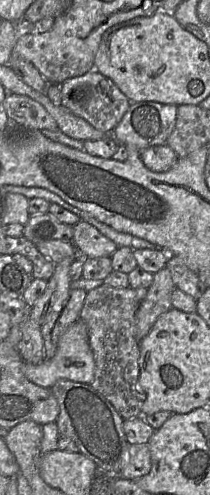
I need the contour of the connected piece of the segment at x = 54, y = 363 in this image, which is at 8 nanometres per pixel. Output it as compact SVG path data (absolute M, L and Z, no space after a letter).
M80 319L72 323L60 336L53 357L38 364L24 363L23 372L29 381L43 388L51 388L60 379L91 384L95 374L95 359L89 344L86 324Z

